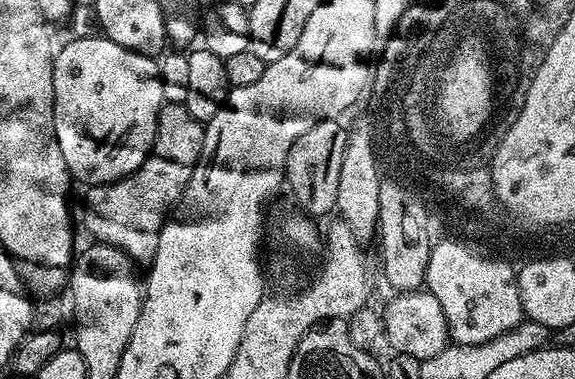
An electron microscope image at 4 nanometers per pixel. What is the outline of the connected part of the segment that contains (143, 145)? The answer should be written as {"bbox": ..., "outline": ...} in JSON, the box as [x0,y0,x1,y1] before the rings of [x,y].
{"bbox":[52,34,166,186],"outline":[[[101,34],[94,38],[69,39],[64,49],[55,53],[52,61],[52,77],[54,78],[54,134],[58,142],[58,150],[62,150],[62,158],[66,158],[68,173],[73,181],[84,183],[84,186],[97,184],[113,184],[124,176],[129,176],[134,170],[138,170],[146,162],[146,158],[152,152],[152,143],[156,141],[158,130],[158,114],[166,101],[162,94],[163,80],[160,79],[160,69],[157,61],[150,56],[143,56],[134,50],[126,50],[118,46],[118,42],[110,42],[107,36]]]}

